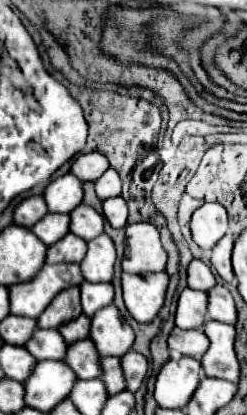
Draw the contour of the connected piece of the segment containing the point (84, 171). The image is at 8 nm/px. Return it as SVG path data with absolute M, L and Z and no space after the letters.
M99 152L79 154L71 162L71 174L75 174L79 180L97 180L105 170L109 168L109 162Z

